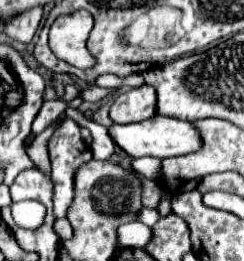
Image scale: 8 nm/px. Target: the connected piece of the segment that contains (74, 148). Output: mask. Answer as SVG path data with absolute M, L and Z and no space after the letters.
M67 115L59 121L49 143L51 181L53 181L53 215L65 217L73 199L73 173L79 165L91 159L91 151L85 147L79 135L79 125Z

